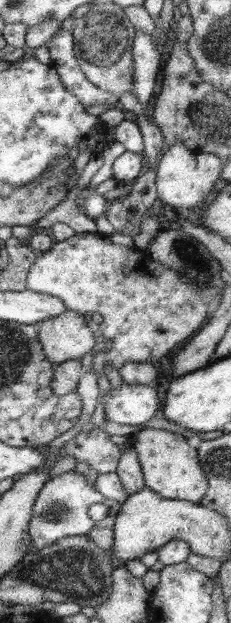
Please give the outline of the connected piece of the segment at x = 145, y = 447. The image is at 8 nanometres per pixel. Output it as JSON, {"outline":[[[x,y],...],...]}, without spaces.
{"outline":[[[147,427],[137,433],[132,446],[137,449],[147,487],[163,498],[187,500],[202,505],[209,492],[210,482],[199,460],[198,448],[193,448],[185,436]]]}

